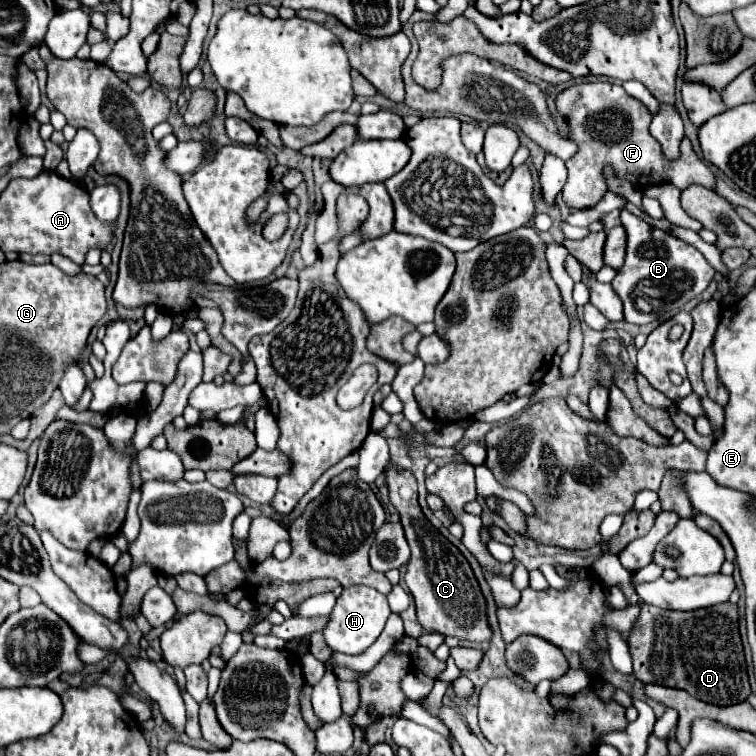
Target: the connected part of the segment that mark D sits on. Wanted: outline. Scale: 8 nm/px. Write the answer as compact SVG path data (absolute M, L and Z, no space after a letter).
M729 601L687 613L643 605L641 617L629 637L629 651L633 655L633 673L643 683L677 687L691 693L699 701L711 705L735 705L751 695L751 687L745 671L743 647L739 639L739 627L737 627L737 605Z

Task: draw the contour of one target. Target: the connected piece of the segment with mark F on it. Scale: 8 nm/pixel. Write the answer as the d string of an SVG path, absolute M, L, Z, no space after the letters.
M601 81L571 85L557 95L555 105L569 125L567 137L579 147L579 151L565 161L568 177L561 193L570 208L591 207L605 195L605 167L611 167L619 179L629 181L637 191L645 191L659 183L671 183L677 189L687 189L695 183L715 189L715 175L703 161L699 161L687 137L681 141L679 161L671 161L671 165L663 161L663 149L659 149L659 141L649 133L651 111L639 99L629 97L621 85Z

